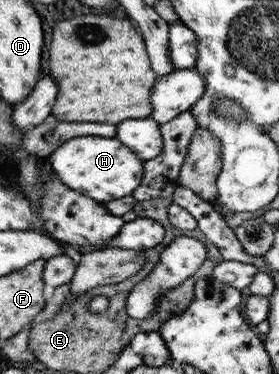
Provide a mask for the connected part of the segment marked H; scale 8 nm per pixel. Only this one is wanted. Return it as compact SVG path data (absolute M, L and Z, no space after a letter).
M74 137L48 158L64 185L102 204L132 195L143 178L143 160L115 137Z

